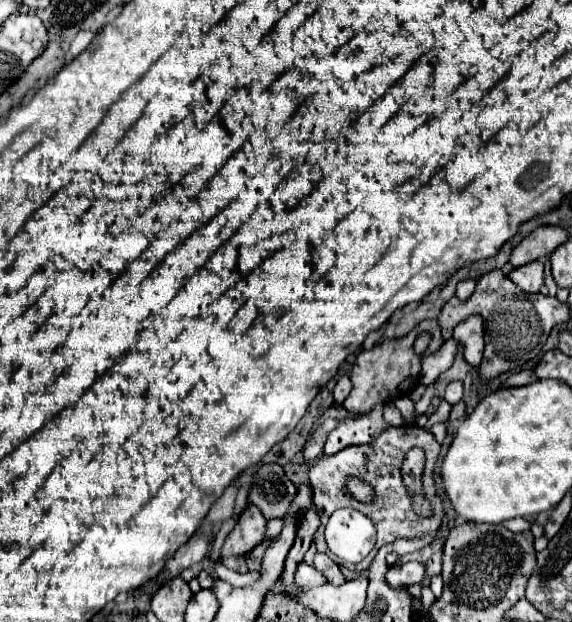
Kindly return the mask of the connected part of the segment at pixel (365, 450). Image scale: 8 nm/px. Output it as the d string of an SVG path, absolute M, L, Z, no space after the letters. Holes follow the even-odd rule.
M403 424L403 426L399 426L399 428L387 428L385 432L381 432L381 436L377 436L377 438L371 440L369 444L349 446L349 448L339 450L339 452L333 454L333 456L323 454L323 456L317 460L317 464L311 466L311 470L309 470L309 480L311 480L311 484L315 484L315 506L317 506L317 514L319 514L319 520L321 520L319 530L315 532L315 546L317 546L317 552L329 554L339 566L345 566L345 568L349 568L351 572L361 572L361 570L367 570L367 568L369 568L369 564L371 564L375 552L377 552L383 544L395 542L395 540L399 540L399 538L417 538L417 536L435 532L435 530L441 526L441 520L443 520L443 516L445 516L443 502L441 502L441 498L437 496L437 488L435 488L435 464L437 464L439 452L441 452L441 446L437 444L435 436L433 436L429 430L419 428L419 426L415 426L415 424ZM413 446L421 446L421 448L425 450L425 454L427 454L427 464L425 464L425 474L423 474L423 488L425 488L425 492L427 492L427 496L429 496L429 502L433 504L433 510L435 510L435 516L433 516L433 518L421 518L421 516L417 516L417 514L411 510L411 500L409 500L409 496L405 494L405 486L403 486L403 480L401 480L401 462L403 462L403 458L405 458L405 452L409 452ZM347 476L357 476L357 478L361 478L363 482L367 482L367 484L373 488L373 500L371 500L371 502L359 502L359 500L351 498L351 494L347 492ZM345 506L357 508L357 510L361 510L363 514L367 514L367 516L375 522L375 528L377 528L377 536L379 536L379 538L377 538L375 550L373 550L373 554L369 556L369 560L367 560L363 566L361 566L361 564L351 566L351 564L347 564L347 562L341 564L339 558L335 558L335 556L327 550L327 544L325 544L325 540L323 540L323 528L325 528L329 516L331 516L337 508L345 508Z

